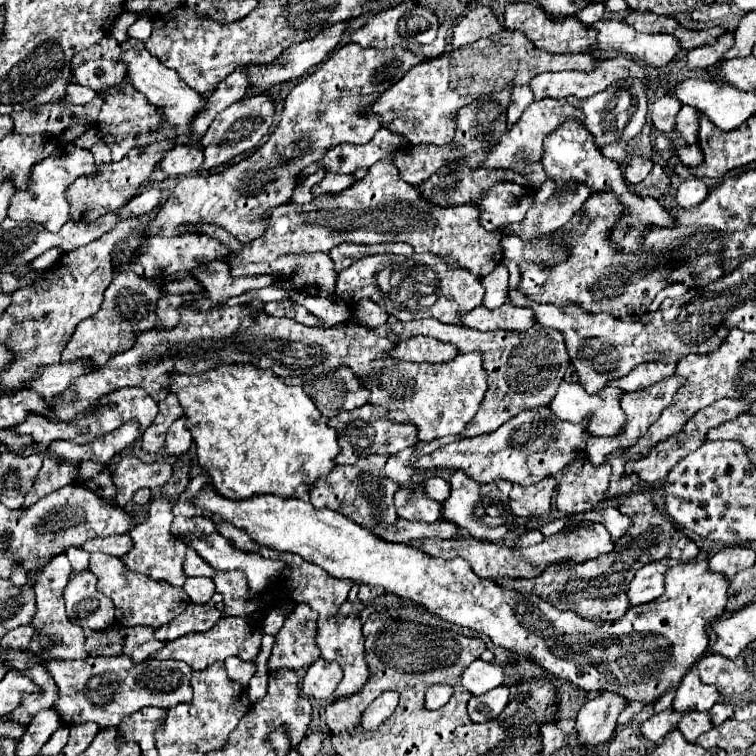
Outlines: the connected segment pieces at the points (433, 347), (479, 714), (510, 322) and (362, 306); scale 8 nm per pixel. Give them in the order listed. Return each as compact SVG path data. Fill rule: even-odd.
M412 337L408 341L396 343L390 355L394 359L414 363L446 363L458 355L458 349L454 349L450 343L434 341L432 337Z
M500 685L486 695L472 697L468 703L468 715L474 723L492 721L502 713L502 709L508 705L508 701L510 701L510 691L506 685Z
M504 303L498 309L486 309L484 305L462 315L462 323L478 331L526 331L536 323L534 311L528 307L514 307Z
M362 299L356 307L354 307L354 317L360 325L366 325L366 327L378 327L378 325L384 325L386 319L388 319L388 313L378 307L376 303L372 303L370 299Z

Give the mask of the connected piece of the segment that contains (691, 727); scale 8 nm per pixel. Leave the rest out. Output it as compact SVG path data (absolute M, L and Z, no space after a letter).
M704 711L704 713L686 713L684 717L682 717L682 721L678 721L678 725L674 727L674 729L678 729L682 735L684 735L684 739L686 741L690 741L690 743L696 743L696 739L702 735L702 733L706 733L706 731L710 731L712 729L712 723L710 723L710 715Z

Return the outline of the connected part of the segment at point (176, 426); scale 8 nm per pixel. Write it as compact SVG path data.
M180 417L176 419L170 429L168 429L168 435L166 435L166 447L164 451L168 455L184 455L192 445L192 435L186 427L186 417Z

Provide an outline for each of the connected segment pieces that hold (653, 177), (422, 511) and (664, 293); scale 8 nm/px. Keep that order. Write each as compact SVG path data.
M654 163L654 169L650 171L650 175L642 183L634 185L632 189L636 195L650 195L654 199L660 199L666 195L668 187L670 187L670 177L664 173L664 169L658 163Z
M420 479L408 481L406 485L400 485L396 497L396 511L406 521L438 521L442 505L434 499L430 499L424 491L424 485Z
M672 284L665 289L661 290L651 305L648 307L646 313L655 312L659 309L661 302L666 298L679 298L683 295L688 289L685 285L682 284Z

